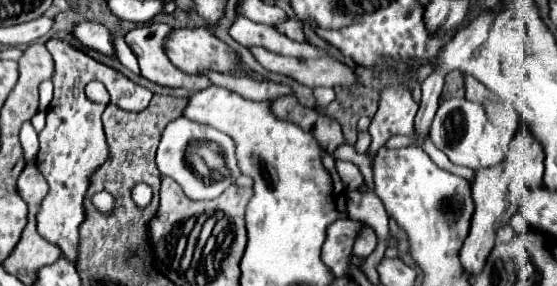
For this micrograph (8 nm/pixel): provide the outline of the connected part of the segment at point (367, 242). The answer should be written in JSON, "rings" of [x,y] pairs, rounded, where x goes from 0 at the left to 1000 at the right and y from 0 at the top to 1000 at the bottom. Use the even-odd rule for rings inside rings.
{"rings":[[[657,808],[657,815],[650,815],[650,822],[639,836],[632,892],[646,899],[646,906],[657,906],[671,871],[675,871],[675,822],[671,822],[668,808]]]}

